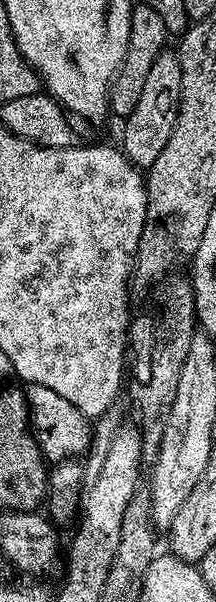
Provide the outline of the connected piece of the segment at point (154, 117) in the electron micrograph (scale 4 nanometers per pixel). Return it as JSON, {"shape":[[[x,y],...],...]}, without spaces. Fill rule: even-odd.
{"shape":[[[166,50],[160,52],[151,62],[151,70],[143,78],[143,91],[139,94],[139,102],[135,102],[135,110],[131,110],[129,116],[124,117],[125,133],[119,141],[126,158],[136,168],[148,170],[163,154],[163,146],[171,138],[177,121],[177,108],[181,104],[181,91],[183,90],[183,66],[181,57],[176,51]]]}

